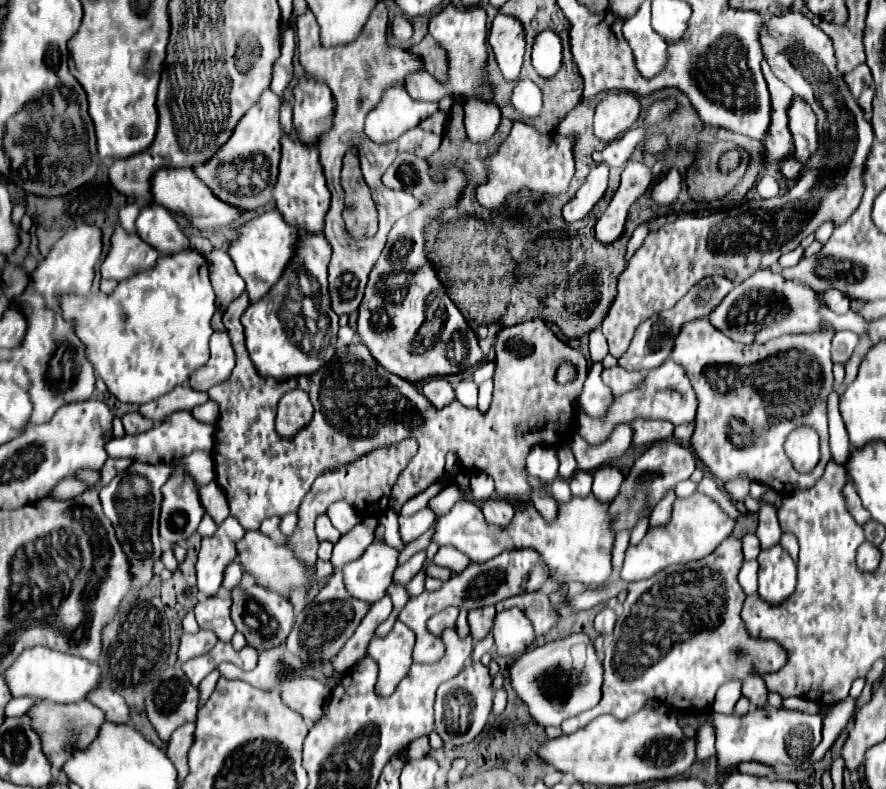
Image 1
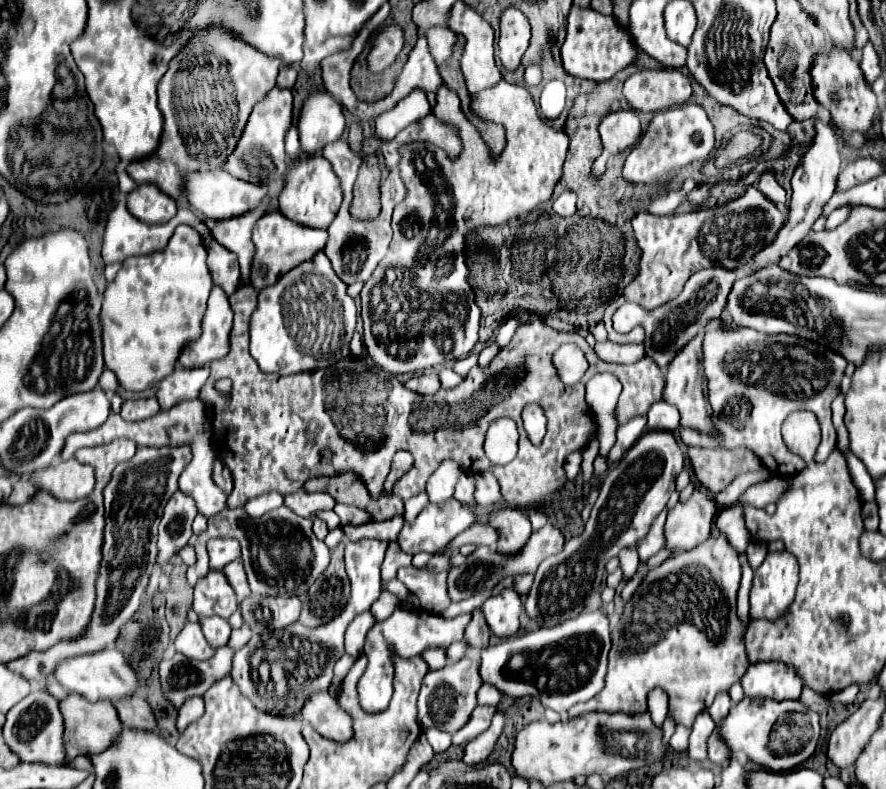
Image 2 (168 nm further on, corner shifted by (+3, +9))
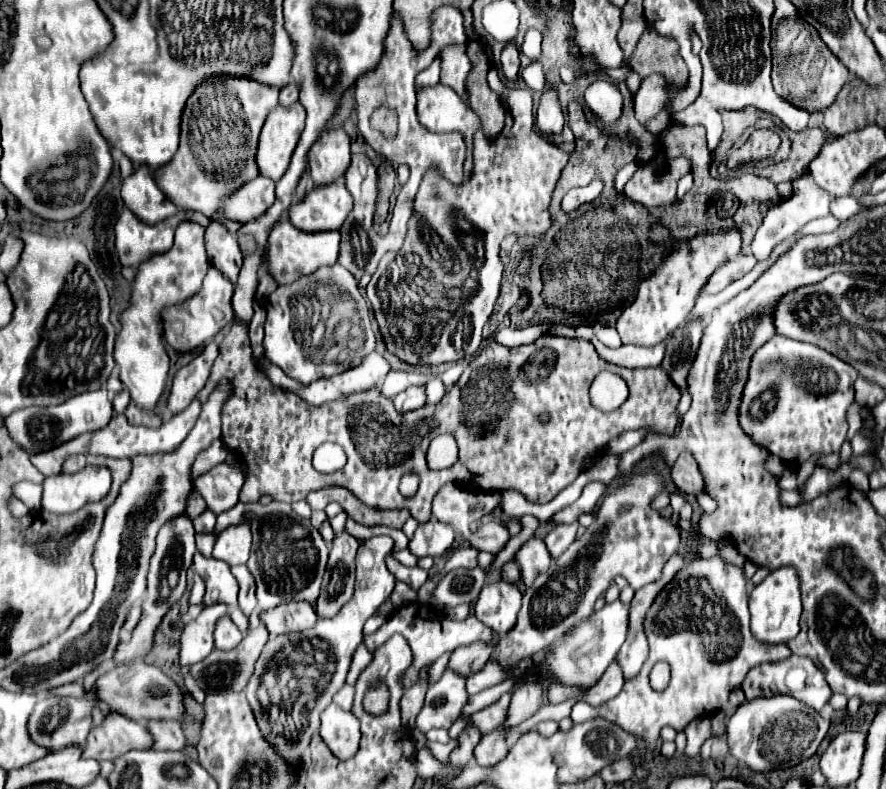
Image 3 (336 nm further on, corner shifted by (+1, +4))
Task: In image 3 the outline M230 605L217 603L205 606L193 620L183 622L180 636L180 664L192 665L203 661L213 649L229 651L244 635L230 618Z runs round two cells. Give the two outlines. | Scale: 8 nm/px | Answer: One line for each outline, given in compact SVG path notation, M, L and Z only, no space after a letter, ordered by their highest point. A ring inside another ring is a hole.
M217 603L205 606L203 612L193 620L183 622L180 636L180 664L192 665L203 661L214 649L216 623L230 615L230 605Z
M230 615L222 617L216 623L214 630L214 649L229 651L235 648L244 635L231 620Z

